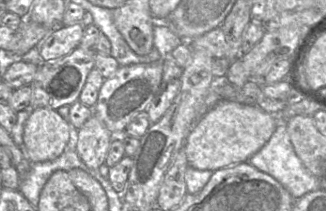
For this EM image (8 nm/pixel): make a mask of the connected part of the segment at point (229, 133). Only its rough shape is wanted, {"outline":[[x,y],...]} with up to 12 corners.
{"outline":[[221,100],[195,123],[188,165],[214,172],[248,162],[278,116]]}

